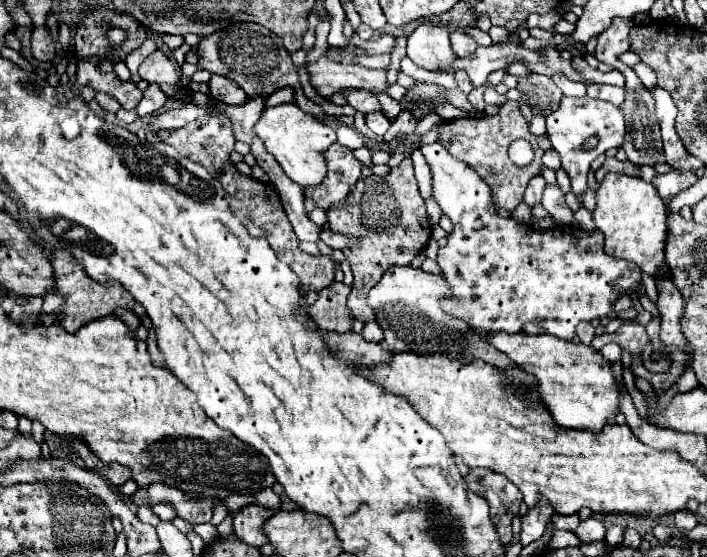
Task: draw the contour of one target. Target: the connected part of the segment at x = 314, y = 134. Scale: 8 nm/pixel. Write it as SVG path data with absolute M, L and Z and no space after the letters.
M278 104L264 108L260 120L254 126L254 132L264 142L266 150L278 160L290 180L294 180L302 188L322 182L322 176L326 176L326 162L322 158L322 152L336 142L334 128L300 110L296 104Z

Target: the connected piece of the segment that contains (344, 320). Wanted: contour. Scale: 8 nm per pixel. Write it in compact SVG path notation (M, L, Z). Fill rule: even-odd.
M334 282L318 294L318 300L308 308L312 322L318 324L320 330L344 334L352 330L354 318L350 318L350 310L346 306L348 286L342 282Z

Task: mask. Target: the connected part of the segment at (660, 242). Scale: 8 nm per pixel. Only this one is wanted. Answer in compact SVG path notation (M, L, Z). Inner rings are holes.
M606 174L596 190L596 208L592 212L596 228L606 236L604 250L616 258L630 260L650 276L664 274L664 246L666 246L666 202L658 196L652 182L636 176Z

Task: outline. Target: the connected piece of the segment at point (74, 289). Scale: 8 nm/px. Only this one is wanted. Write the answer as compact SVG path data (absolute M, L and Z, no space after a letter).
M58 248L50 254L50 262L54 268L54 292L60 294L64 298L64 304L56 308L56 312L52 314L44 314L40 318L40 326L50 326L54 322L60 322L66 332L76 332L80 326L84 326L86 322L104 318L114 314L116 308L126 308L132 302L130 292L124 290L124 286L120 286L120 282L94 282L86 276L86 272L76 266L76 262L70 258L70 252L66 248Z

